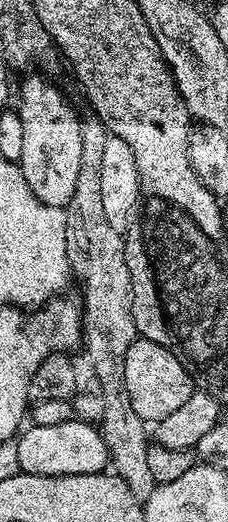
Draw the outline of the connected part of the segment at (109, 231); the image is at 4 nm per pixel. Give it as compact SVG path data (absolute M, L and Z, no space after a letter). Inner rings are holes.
M88 116L80 123L82 128L82 168L78 168L78 184L74 184L74 196L70 196L66 212L66 252L71 273L80 281L80 294L82 299L82 313L84 315L84 332L82 335L83 349L88 349L88 362L92 365L91 377L102 384L102 397L104 412L102 420L98 423L100 435L108 446L108 457L111 469L122 480L126 480L126 488L142 504L154 492L156 481L150 472L146 452L150 445L150 434L146 431L146 423L140 419L138 412L130 404L130 392L126 392L124 379L124 357L126 348L136 341L136 325L132 319L132 289L130 288L130 272L126 268L124 255L124 234L119 230L110 228L110 220L106 220L106 212L102 208L102 151L109 138L109 132L102 125L100 119Z

